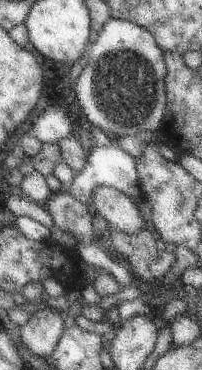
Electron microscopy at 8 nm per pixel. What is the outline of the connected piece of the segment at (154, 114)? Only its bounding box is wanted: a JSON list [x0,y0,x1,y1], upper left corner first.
[75,19,167,139]

